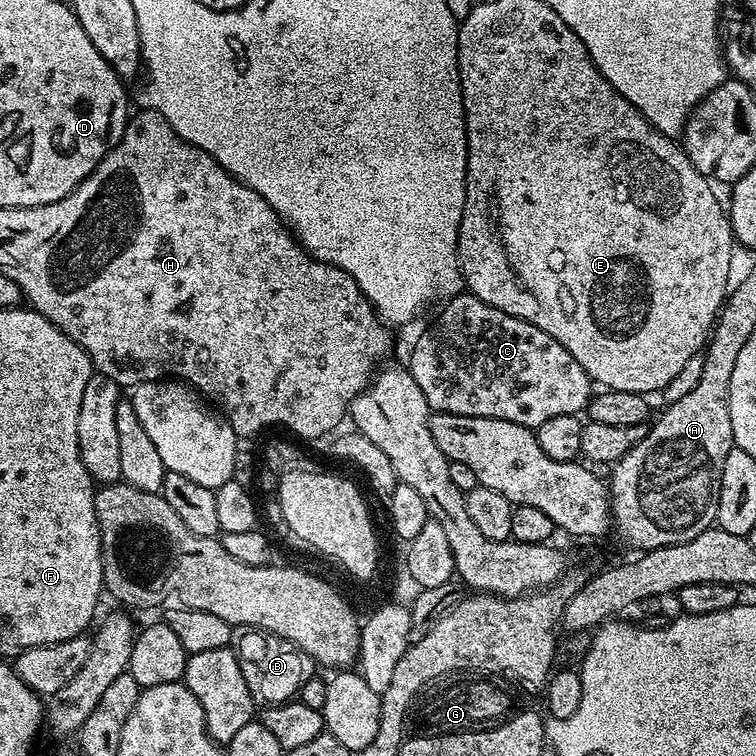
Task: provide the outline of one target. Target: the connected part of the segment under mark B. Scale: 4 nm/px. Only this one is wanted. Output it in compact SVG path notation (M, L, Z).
M259 628L243 629L235 637L234 651L238 666L242 666L242 678L246 678L246 686L250 686L252 699L260 706L287 704L314 675L314 661L311 656L294 646L294 642L262 632Z

